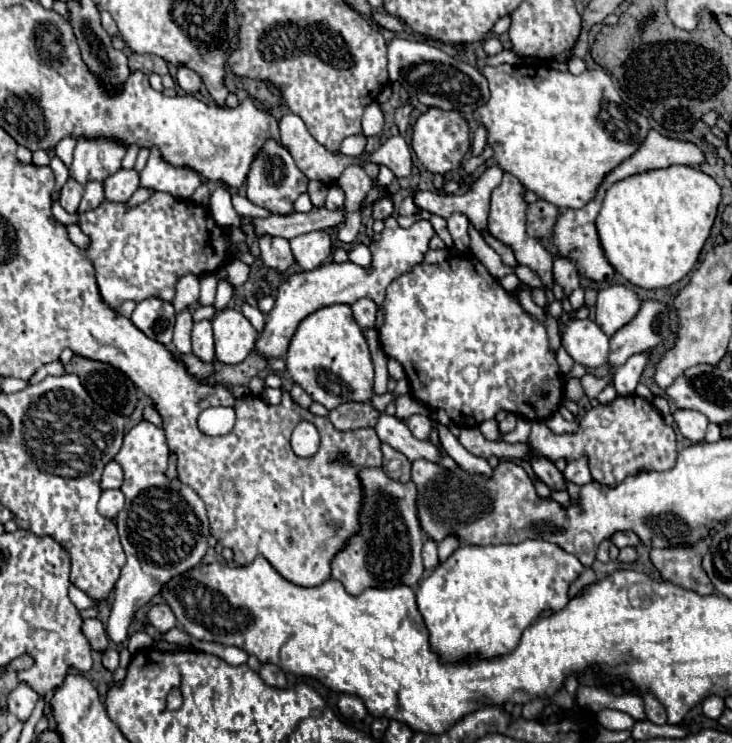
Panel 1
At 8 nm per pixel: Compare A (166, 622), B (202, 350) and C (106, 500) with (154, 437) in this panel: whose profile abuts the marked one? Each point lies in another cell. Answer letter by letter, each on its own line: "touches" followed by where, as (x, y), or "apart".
A: touches (152, 606)
B: apart
C: touches (124, 502)

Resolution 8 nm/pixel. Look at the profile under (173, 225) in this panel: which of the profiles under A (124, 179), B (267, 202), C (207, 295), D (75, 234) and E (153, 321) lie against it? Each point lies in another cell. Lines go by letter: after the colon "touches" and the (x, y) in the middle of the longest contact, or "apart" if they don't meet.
A: touches (115, 201)
B: apart
C: touches (207, 271)
D: touches (87, 235)
E: touches (155, 296)

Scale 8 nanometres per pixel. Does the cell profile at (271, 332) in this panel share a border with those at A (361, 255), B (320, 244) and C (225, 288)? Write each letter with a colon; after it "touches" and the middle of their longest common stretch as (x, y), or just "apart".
A: touches (362, 266)
B: touches (316, 267)
C: apart

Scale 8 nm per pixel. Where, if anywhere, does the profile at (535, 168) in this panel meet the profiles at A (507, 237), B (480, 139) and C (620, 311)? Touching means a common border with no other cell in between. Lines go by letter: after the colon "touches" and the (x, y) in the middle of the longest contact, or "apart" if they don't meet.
A: touches (517, 178)
B: touches (486, 131)
C: apart

